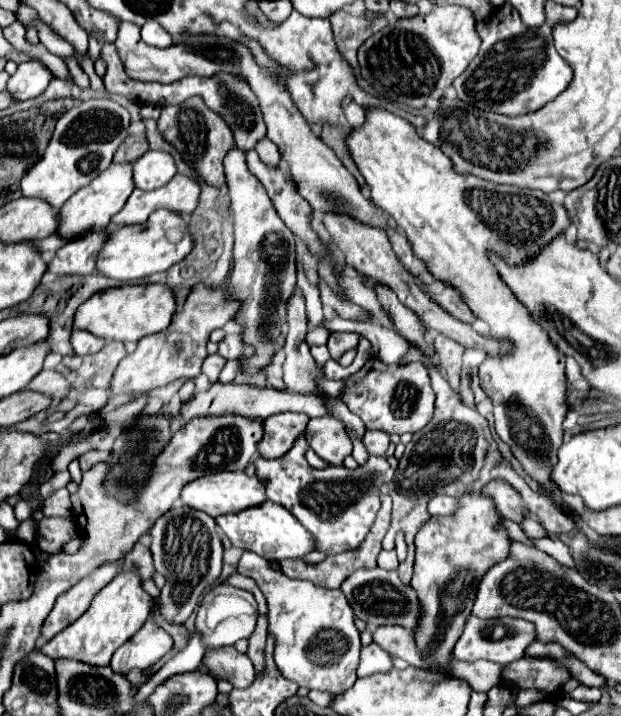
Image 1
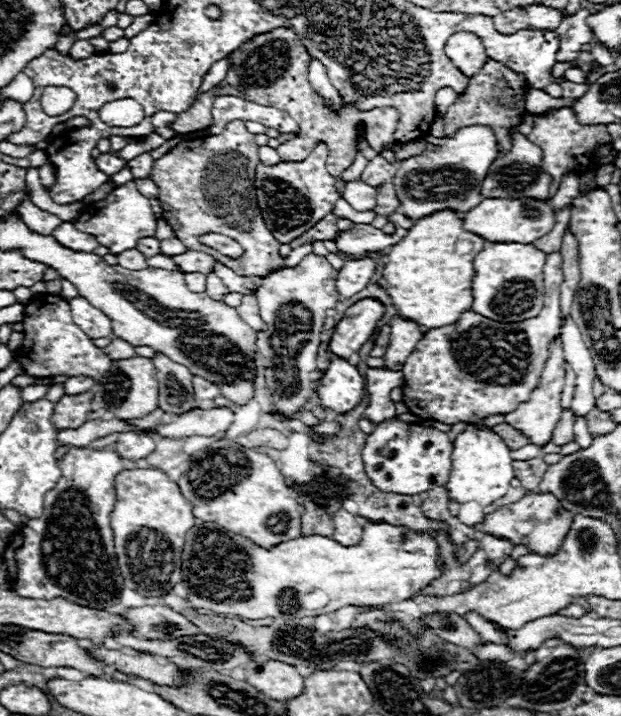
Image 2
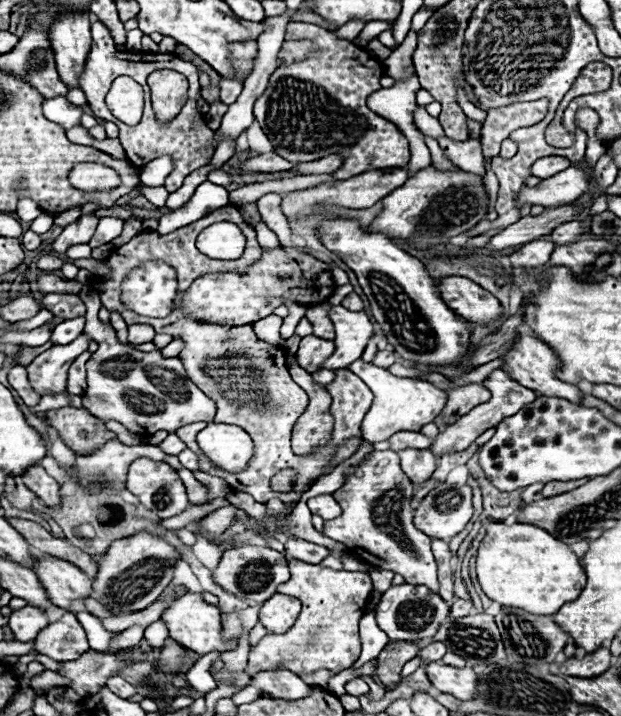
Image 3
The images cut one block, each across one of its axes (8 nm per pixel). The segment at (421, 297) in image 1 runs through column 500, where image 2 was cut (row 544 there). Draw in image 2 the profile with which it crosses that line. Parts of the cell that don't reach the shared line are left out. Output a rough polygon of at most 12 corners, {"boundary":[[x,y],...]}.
{"boundary":[[344,508],[332,514],[334,534],[342,546],[354,546],[362,536],[356,516]]}

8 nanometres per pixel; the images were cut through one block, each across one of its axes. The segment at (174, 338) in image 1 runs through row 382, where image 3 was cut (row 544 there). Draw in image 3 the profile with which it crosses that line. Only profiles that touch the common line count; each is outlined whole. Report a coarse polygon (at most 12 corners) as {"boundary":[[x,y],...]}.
{"boundary":[[148,532],[116,540],[92,590],[112,614],[158,600],[178,552]]}

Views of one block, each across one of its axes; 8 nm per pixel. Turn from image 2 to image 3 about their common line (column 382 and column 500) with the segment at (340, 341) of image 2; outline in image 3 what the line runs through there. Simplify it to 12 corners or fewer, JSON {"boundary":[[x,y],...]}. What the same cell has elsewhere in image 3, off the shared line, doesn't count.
{"boundary":[[434,278],[458,316],[482,324],[502,316],[500,302],[468,278]]}

